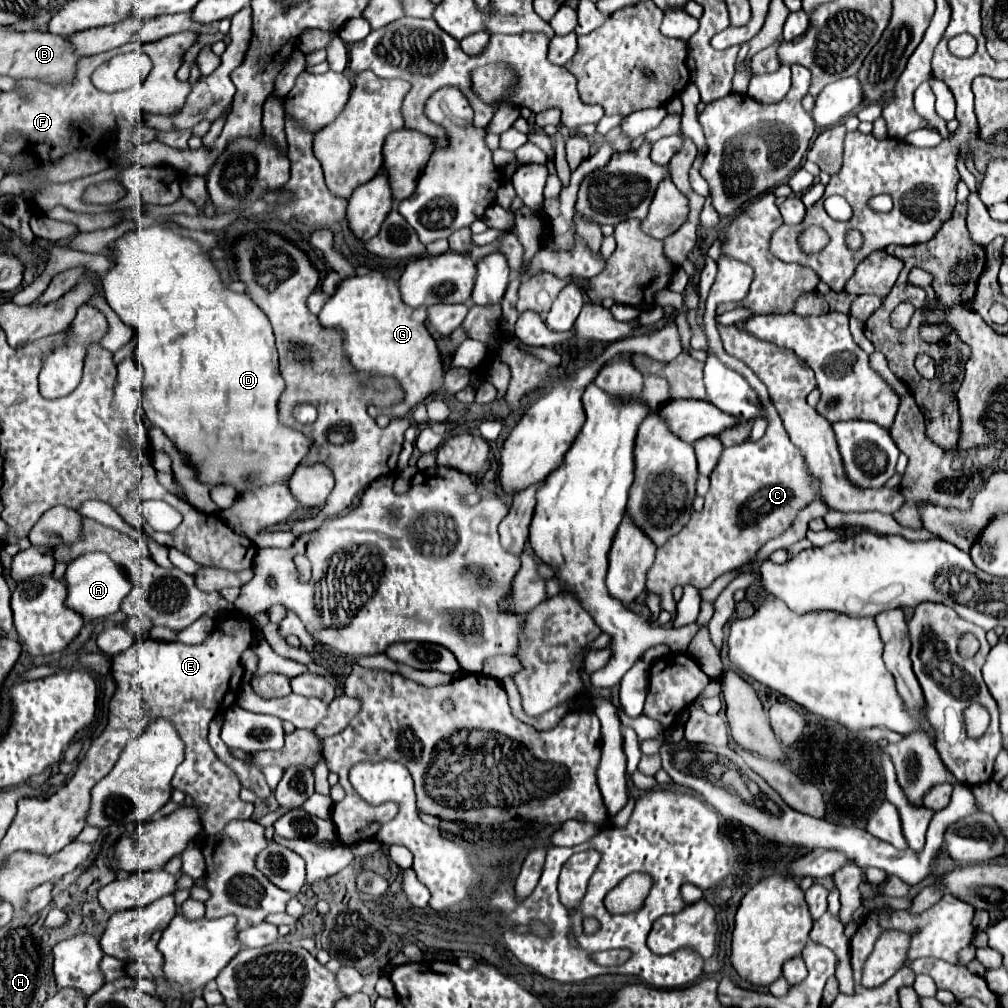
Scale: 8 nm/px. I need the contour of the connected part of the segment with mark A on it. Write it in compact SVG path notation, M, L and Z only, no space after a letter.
M88 552L84 556L78 556L68 564L64 578L68 582L68 608L80 612L90 620L118 612L122 600L130 594L130 580L126 572L122 572L122 568L118 568L114 560L110 560L110 556L106 556L104 552Z

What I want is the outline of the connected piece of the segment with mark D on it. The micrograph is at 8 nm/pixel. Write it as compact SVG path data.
M158 222L158 224L148 226L148 228L130 230L124 236L116 238L112 244L108 244L108 252L112 254L114 264L102 276L102 288L104 288L104 298L106 298L108 306L120 316L120 320L124 324L128 324L136 332L136 362L142 364L142 368L144 368L142 406L146 410L148 430L160 428L178 446L178 450L184 452L192 460L192 464L198 468L202 482L206 482L206 484L232 484L238 492L242 492L248 488L246 478L252 474L256 474L258 484L274 484L274 482L282 482L282 480L290 478L294 468L308 454L312 440L308 436L304 436L302 432L294 432L292 428L286 428L278 422L276 402L278 402L278 396L284 388L284 380L282 380L280 370L278 370L278 354L276 354L276 346L274 346L274 334L270 328L270 320L266 320L266 314L250 300L248 294L232 292L222 282L220 272L212 260L212 250L216 246L218 246L218 236L212 232L168 226L166 222Z

